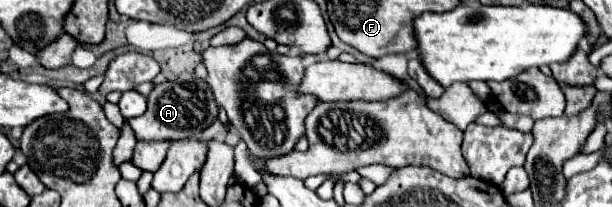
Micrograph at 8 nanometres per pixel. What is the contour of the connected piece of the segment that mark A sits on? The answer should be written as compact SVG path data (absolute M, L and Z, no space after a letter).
M163 82L153 88L147 96L147 112L137 118L129 118L131 128L135 130L137 140L179 140L179 138L197 138L217 116L217 102L213 92L205 82Z

